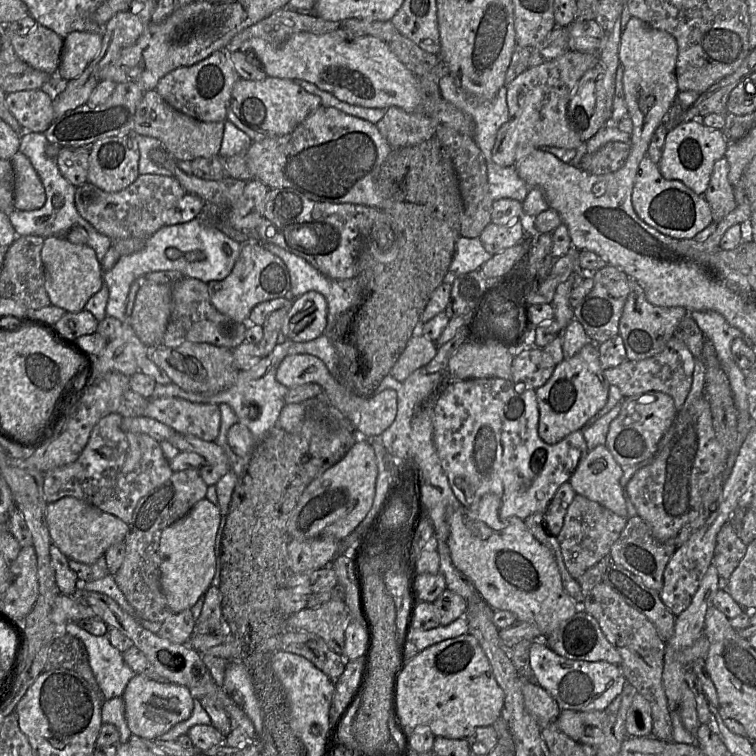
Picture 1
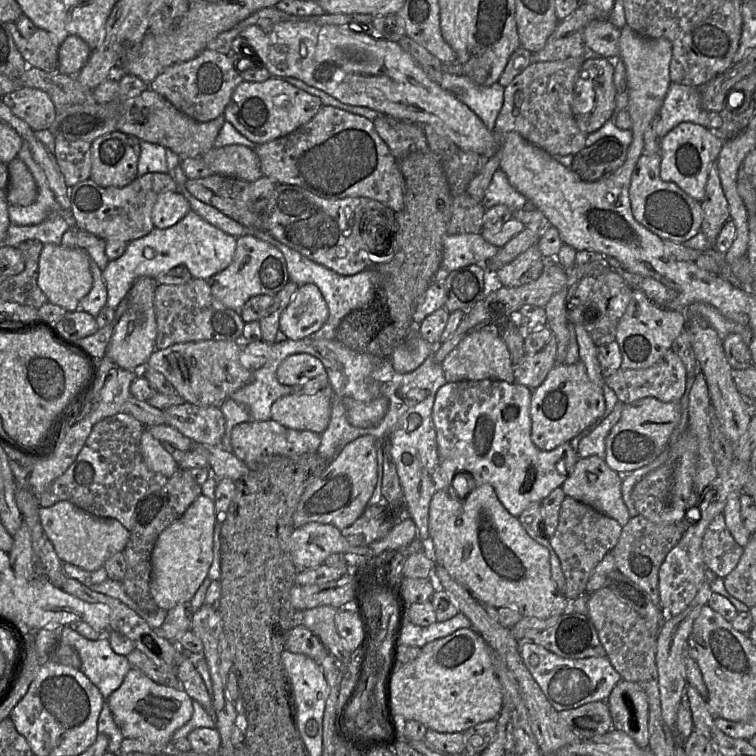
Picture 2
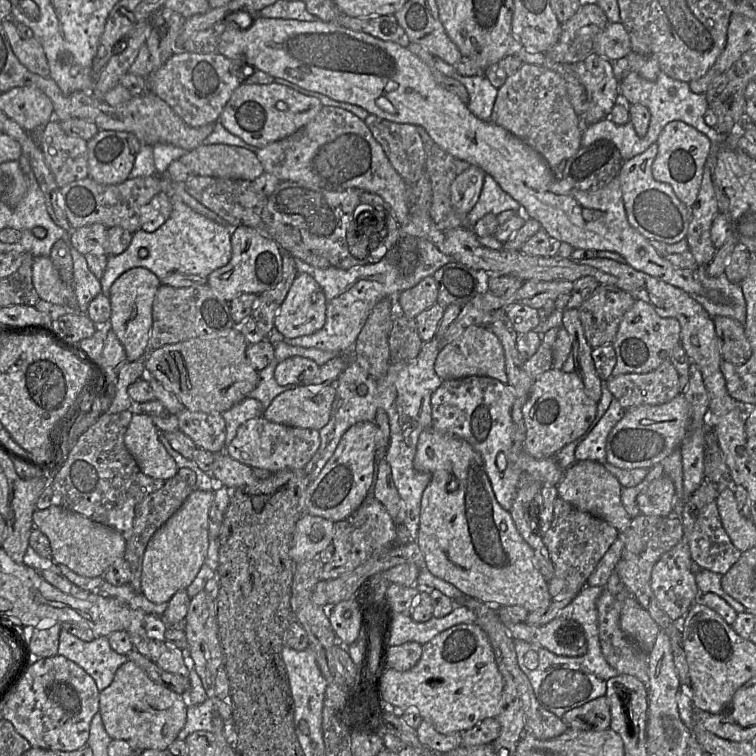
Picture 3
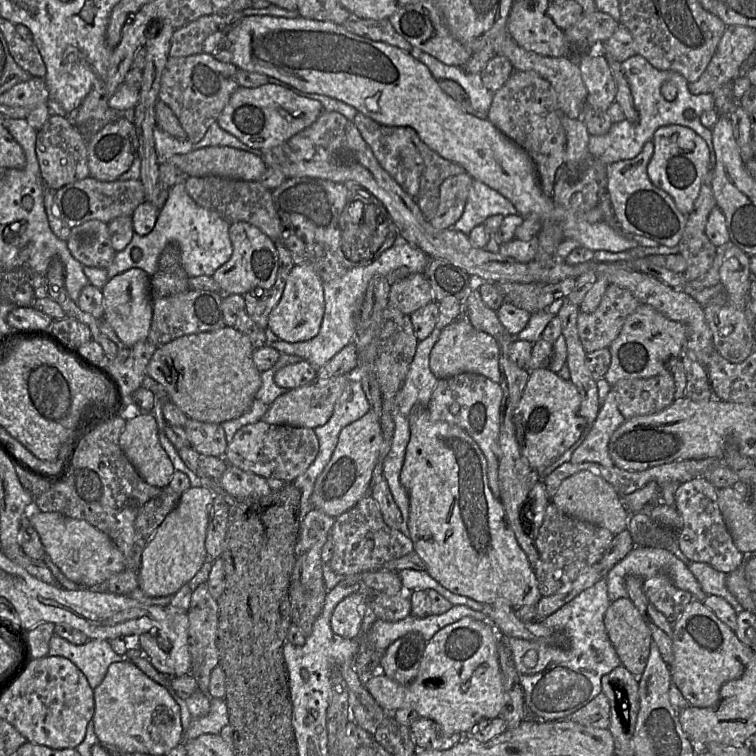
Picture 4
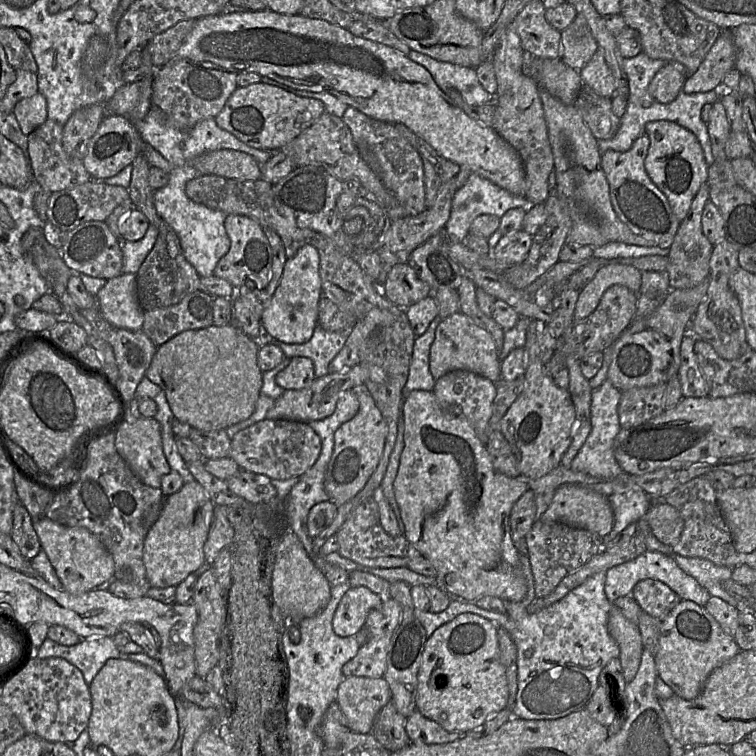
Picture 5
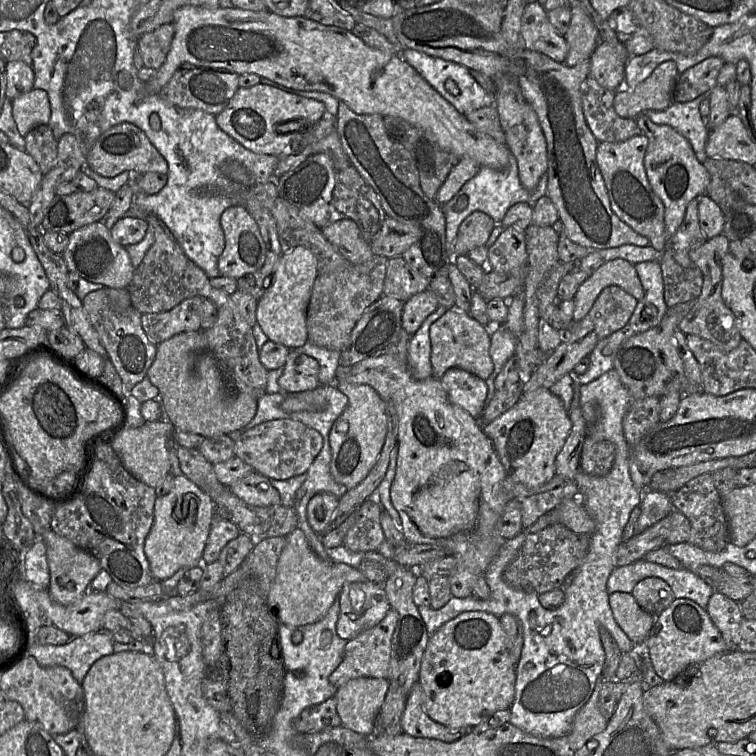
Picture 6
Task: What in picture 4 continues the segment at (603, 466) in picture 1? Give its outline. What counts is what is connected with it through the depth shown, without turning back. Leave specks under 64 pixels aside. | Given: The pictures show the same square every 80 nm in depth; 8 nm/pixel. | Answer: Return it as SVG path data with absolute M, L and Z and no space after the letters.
M589 470L580 471L566 478L551 502L566 515L605 528L614 536L627 529L629 513L622 504L622 497L603 477Z

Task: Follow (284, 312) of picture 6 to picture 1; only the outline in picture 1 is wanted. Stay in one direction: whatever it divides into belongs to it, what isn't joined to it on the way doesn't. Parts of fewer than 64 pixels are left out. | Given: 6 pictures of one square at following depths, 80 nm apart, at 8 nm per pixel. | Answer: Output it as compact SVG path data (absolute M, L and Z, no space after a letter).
M308 291L292 299L292 306L285 315L281 332L288 340L305 342L325 332L327 325L327 301L317 291Z

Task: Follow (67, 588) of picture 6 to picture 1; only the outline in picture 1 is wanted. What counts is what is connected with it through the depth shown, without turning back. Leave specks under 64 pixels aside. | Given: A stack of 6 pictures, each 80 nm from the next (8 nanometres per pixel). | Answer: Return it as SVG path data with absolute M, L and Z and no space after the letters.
M74 497L47 504L46 521L52 543L68 559L83 564L96 562L113 544L124 541L129 532L129 524Z

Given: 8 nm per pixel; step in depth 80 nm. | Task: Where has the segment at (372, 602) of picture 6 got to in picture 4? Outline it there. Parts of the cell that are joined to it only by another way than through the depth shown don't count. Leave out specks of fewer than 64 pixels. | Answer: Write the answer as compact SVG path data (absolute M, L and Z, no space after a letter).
M358 590L345 597L334 609L331 627L335 634L346 639L360 638L362 621L368 606L369 591Z

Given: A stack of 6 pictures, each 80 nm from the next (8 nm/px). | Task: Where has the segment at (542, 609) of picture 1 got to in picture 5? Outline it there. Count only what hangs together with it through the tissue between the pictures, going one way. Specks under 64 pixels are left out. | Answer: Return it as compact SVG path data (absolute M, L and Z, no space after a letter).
M414 390L410 392L403 398L401 413L404 421L404 448L393 489L405 527L405 538L433 565L438 584L448 593L469 601L475 601L484 596L497 597L505 602L523 601L528 593L528 581L521 569L521 553L511 536L509 514L515 502L527 489L525 483L529 483L531 479L525 476L514 479L496 471L486 445L478 438L471 423L464 417L453 416L442 411L433 391Z

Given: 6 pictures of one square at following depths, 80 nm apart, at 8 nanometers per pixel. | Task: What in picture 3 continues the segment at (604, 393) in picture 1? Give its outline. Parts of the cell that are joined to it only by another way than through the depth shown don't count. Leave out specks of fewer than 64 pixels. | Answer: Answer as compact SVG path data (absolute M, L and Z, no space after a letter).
M551 368L534 380L528 399L522 406L526 427L524 449L536 459L554 456L586 432L597 410L598 402L586 394L583 381L575 371L566 373L562 369Z

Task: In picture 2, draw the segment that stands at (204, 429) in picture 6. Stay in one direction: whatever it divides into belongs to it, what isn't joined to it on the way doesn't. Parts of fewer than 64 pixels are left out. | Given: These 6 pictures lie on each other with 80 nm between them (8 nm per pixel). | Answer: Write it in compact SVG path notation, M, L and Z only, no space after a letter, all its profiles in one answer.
M200 340L155 349L146 367L161 374L173 385L177 394L187 403L200 406L218 406L252 380L252 371L240 361L242 341Z

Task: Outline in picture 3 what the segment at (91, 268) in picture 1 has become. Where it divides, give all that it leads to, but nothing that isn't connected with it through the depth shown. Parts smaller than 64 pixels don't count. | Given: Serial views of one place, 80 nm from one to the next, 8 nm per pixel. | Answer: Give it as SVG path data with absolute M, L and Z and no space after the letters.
M50 257L34 258L32 267L33 286L40 299L66 307L74 295L73 284L67 286L60 278Z

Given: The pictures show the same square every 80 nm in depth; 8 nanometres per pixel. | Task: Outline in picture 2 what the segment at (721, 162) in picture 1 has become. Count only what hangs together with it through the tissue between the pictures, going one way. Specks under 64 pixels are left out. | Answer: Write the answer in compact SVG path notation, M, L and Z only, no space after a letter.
M712 163L705 187L705 195L701 201L703 221L700 232L705 234L713 246L722 228L729 219L729 205L724 195L719 177L718 166Z

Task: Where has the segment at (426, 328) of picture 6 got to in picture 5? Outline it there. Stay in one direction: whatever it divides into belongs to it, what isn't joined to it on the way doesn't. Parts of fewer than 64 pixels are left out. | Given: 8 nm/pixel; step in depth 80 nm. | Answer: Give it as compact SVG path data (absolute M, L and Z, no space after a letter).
M439 315L436 316L427 331L415 339L408 379L402 392L403 398L414 390L434 390L436 380L430 371L429 358L430 348L435 339L435 330L441 320Z

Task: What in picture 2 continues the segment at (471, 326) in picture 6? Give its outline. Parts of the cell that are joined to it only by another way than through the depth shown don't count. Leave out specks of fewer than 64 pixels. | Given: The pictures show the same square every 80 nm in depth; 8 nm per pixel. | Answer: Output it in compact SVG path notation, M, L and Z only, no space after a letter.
M488 324L468 333L441 363L447 382L498 379L515 383L509 349L495 324Z

